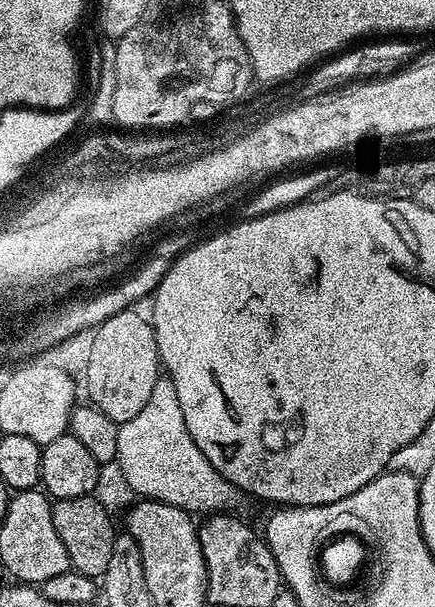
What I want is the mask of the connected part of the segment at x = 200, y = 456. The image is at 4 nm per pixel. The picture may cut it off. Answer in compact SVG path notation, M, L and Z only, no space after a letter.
M167 377L156 382L142 413L119 424L115 466L120 467L125 485L136 497L174 505L196 517L236 513L246 502L244 492L226 481L226 477L222 477L218 469L206 461L202 449L194 445L190 429L186 429L186 417L182 417L182 405L178 405L178 389L174 389Z

